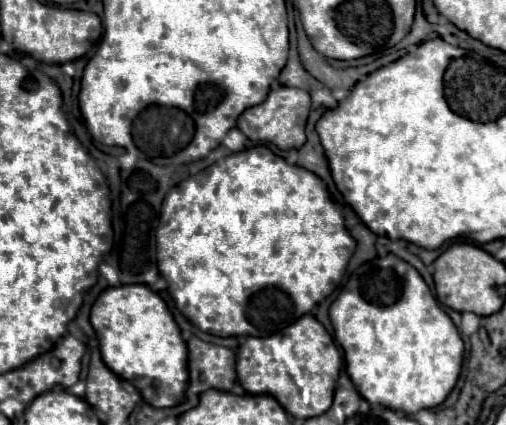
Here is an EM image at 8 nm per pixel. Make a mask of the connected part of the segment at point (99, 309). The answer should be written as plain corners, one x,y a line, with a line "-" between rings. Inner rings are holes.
144,284
106,288
94,302
90,324
96,330
102,360
122,380
134,384
154,408
170,408
182,402
188,386
186,344
166,302

